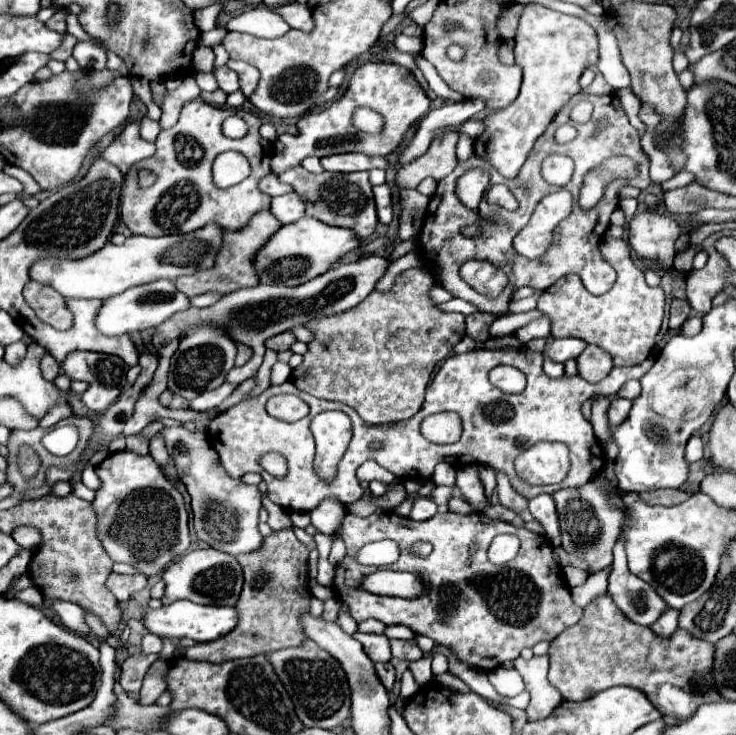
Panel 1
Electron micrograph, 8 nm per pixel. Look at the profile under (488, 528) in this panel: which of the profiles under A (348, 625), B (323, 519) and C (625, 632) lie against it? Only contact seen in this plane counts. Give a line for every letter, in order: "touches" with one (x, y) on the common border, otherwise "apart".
A: touches (351, 613)
B: touches (342, 520)
C: touches (570, 626)

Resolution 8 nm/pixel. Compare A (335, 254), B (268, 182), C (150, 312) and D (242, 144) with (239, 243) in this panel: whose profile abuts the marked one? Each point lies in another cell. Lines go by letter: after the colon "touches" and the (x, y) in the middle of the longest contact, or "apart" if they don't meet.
A: touches (259, 251)
B: apart
C: touches (180, 290)
D: touches (247, 223)

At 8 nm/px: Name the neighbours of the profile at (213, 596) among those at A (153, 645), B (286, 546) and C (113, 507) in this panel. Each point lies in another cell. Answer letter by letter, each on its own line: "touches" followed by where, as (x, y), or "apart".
A: apart
B: touches (243, 578)
C: touches (173, 561)

